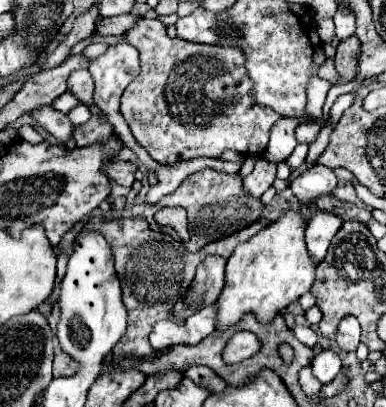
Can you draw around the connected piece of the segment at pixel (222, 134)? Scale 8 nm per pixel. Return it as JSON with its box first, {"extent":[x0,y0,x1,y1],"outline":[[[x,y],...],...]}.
{"extent":[120,18,280,166],"outline":[[[144,18],[124,36],[140,52],[142,72],[122,94],[120,112],[134,138],[164,166],[198,156],[220,158],[226,150],[262,154],[280,114],[252,102],[252,80],[244,70],[244,54],[226,46],[194,44],[170,38],[160,20]]]}

